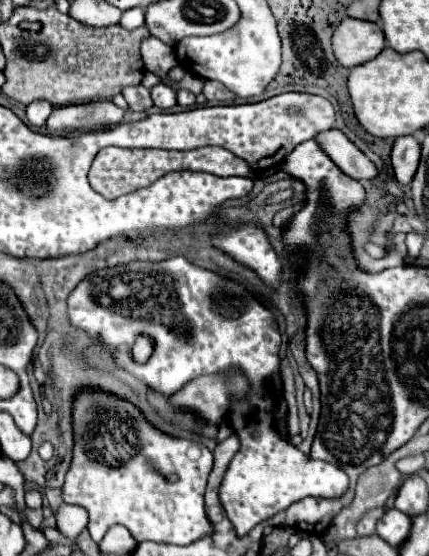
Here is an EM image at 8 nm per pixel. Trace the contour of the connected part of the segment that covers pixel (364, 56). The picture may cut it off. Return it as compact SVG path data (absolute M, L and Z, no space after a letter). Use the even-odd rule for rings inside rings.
M343 19L333 33L333 51L343 67L361 65L377 57L385 49L387 41L383 29L377 23L363 19Z

